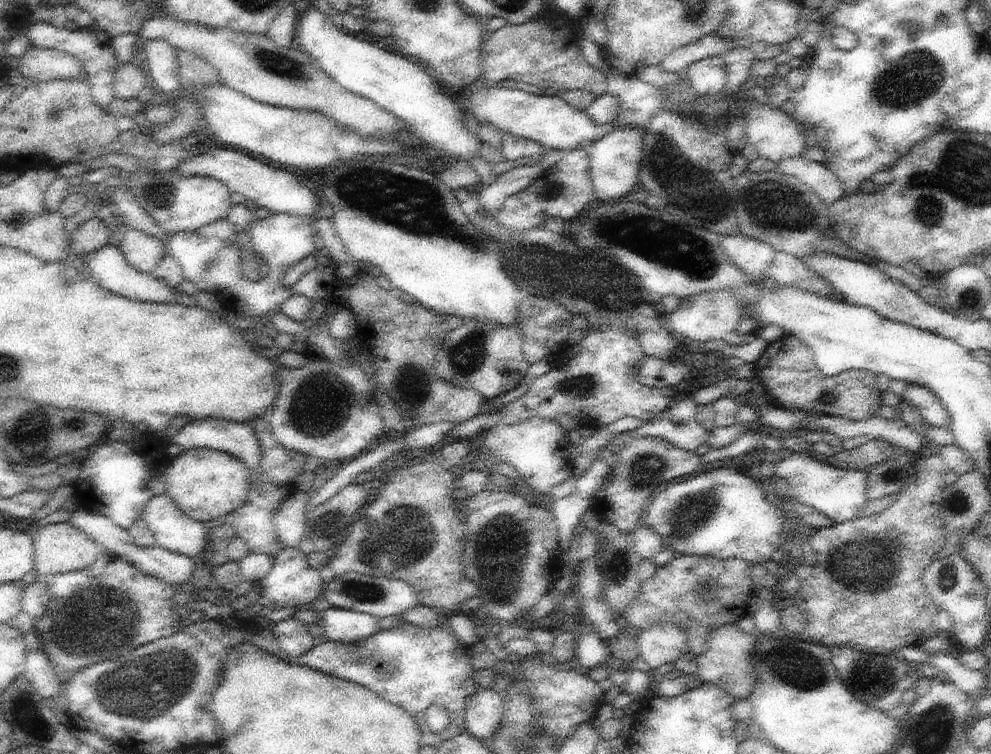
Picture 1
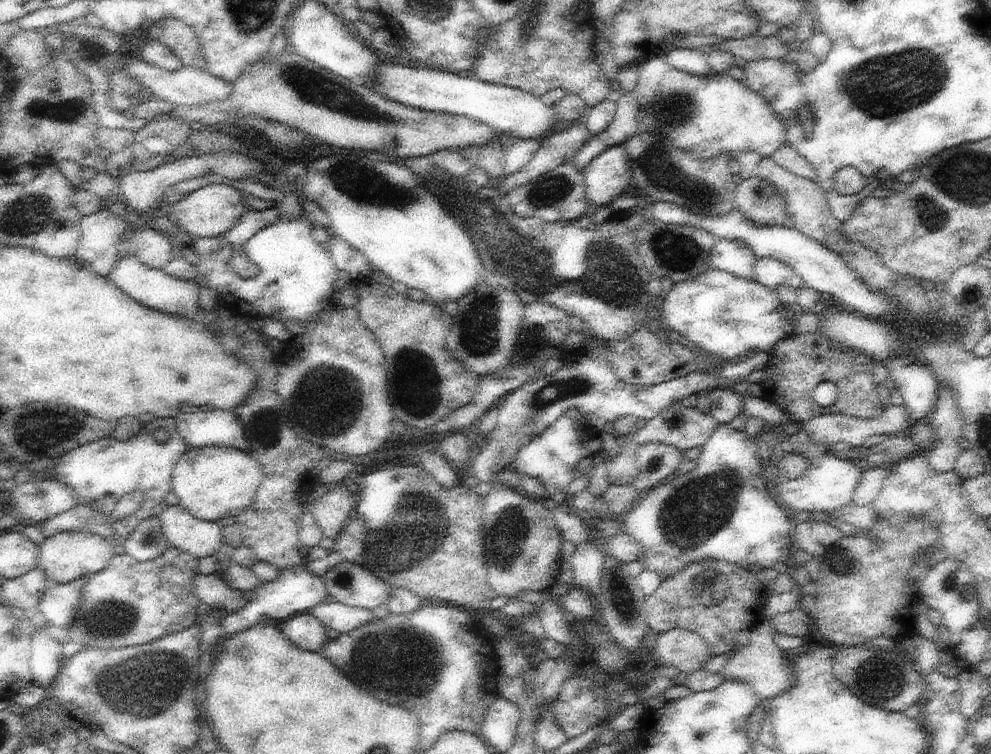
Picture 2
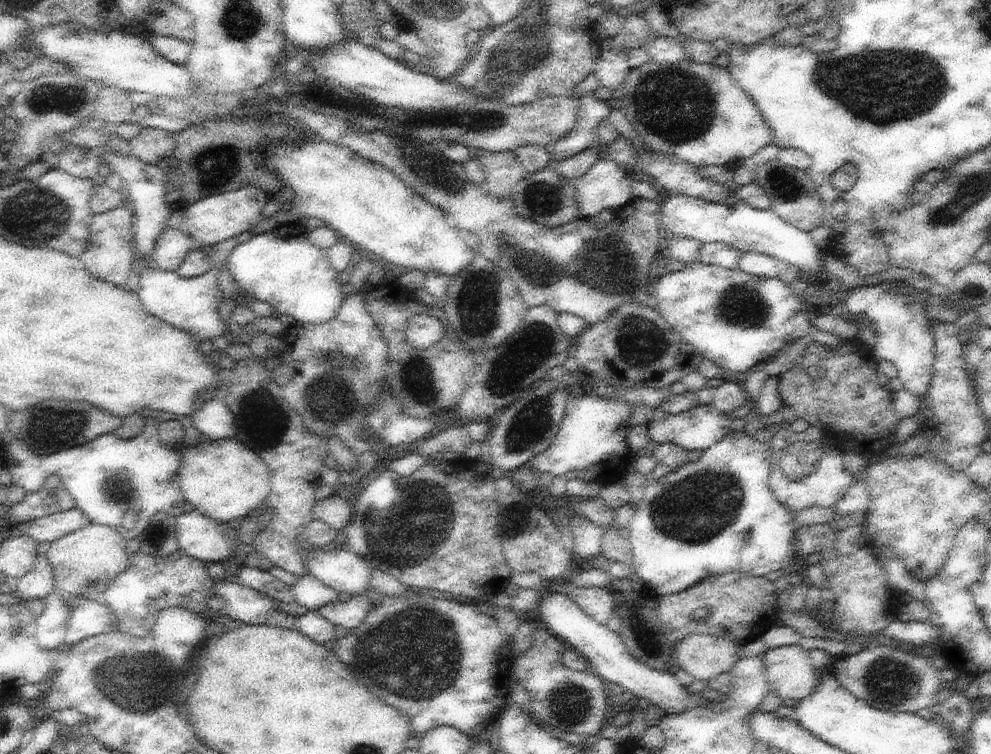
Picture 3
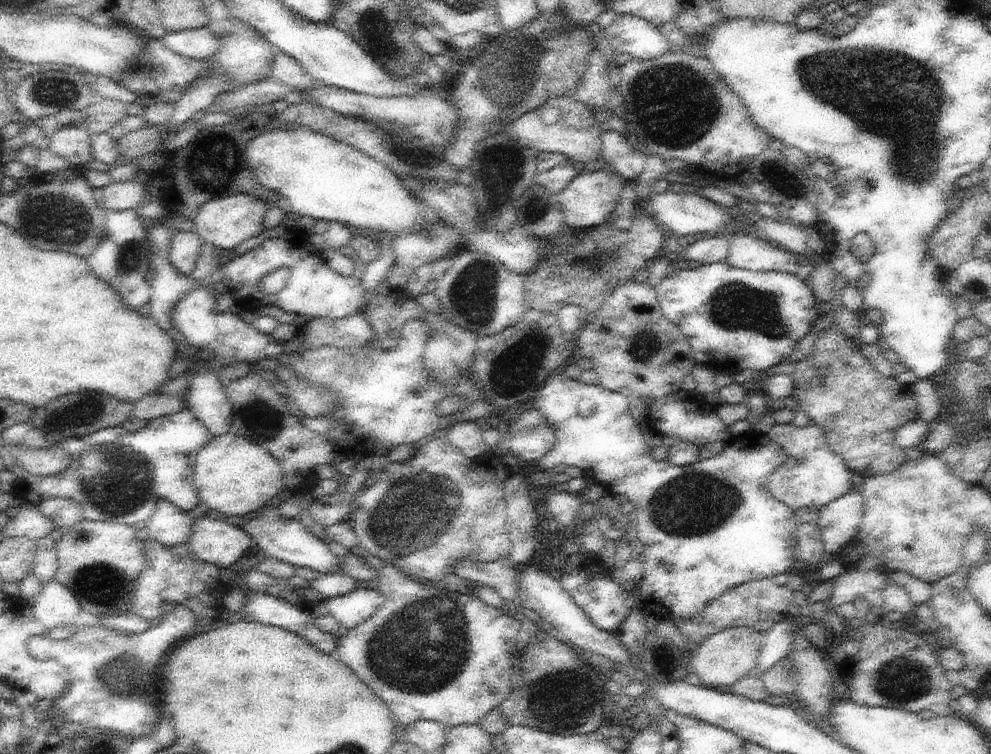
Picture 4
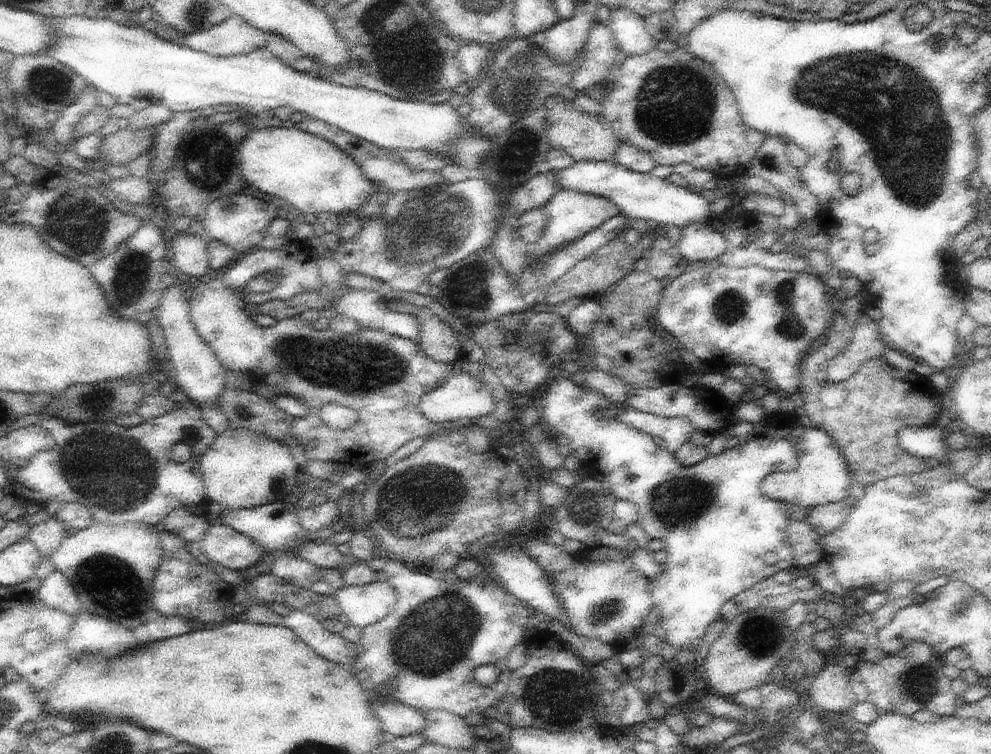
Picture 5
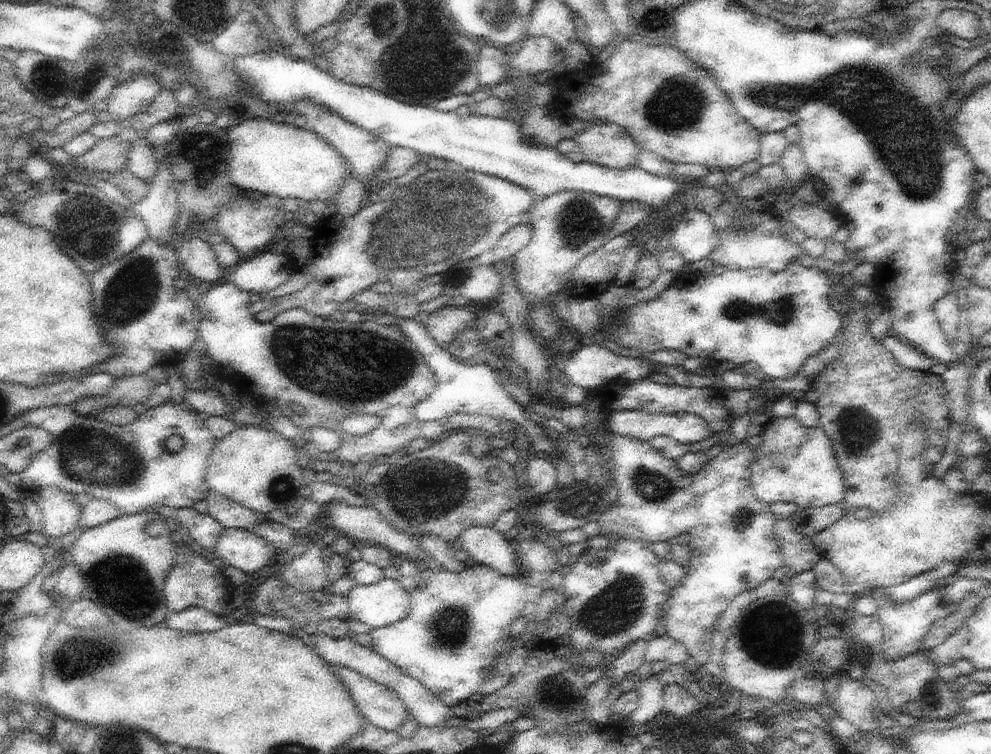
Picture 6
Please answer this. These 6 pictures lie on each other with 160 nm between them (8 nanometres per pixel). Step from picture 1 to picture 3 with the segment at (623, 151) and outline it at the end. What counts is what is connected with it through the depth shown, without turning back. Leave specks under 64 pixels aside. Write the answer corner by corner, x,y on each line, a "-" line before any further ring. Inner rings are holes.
598,159
578,180
575,195
579,218
590,219
602,210
614,213
632,199
632,177
617,162

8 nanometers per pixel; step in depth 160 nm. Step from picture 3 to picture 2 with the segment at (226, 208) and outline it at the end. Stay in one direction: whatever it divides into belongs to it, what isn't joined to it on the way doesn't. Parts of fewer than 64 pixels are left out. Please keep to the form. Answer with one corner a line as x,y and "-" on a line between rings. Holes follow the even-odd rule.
228,184
206,185
186,198
169,205
173,212
172,221
177,230
184,230
193,238
224,235
239,223
246,212
250,212
251,209
244,201
245,195
248,194

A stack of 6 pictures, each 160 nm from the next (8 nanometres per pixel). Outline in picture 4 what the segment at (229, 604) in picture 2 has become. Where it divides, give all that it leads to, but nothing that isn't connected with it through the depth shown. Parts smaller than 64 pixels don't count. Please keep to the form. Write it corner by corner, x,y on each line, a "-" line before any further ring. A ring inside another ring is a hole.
246,589
245,596
247,597
244,605
245,611
252,613
255,620
288,629
300,635
323,653
336,656
339,647
338,638
336,635
320,630
311,612
292,606
284,599
269,594

